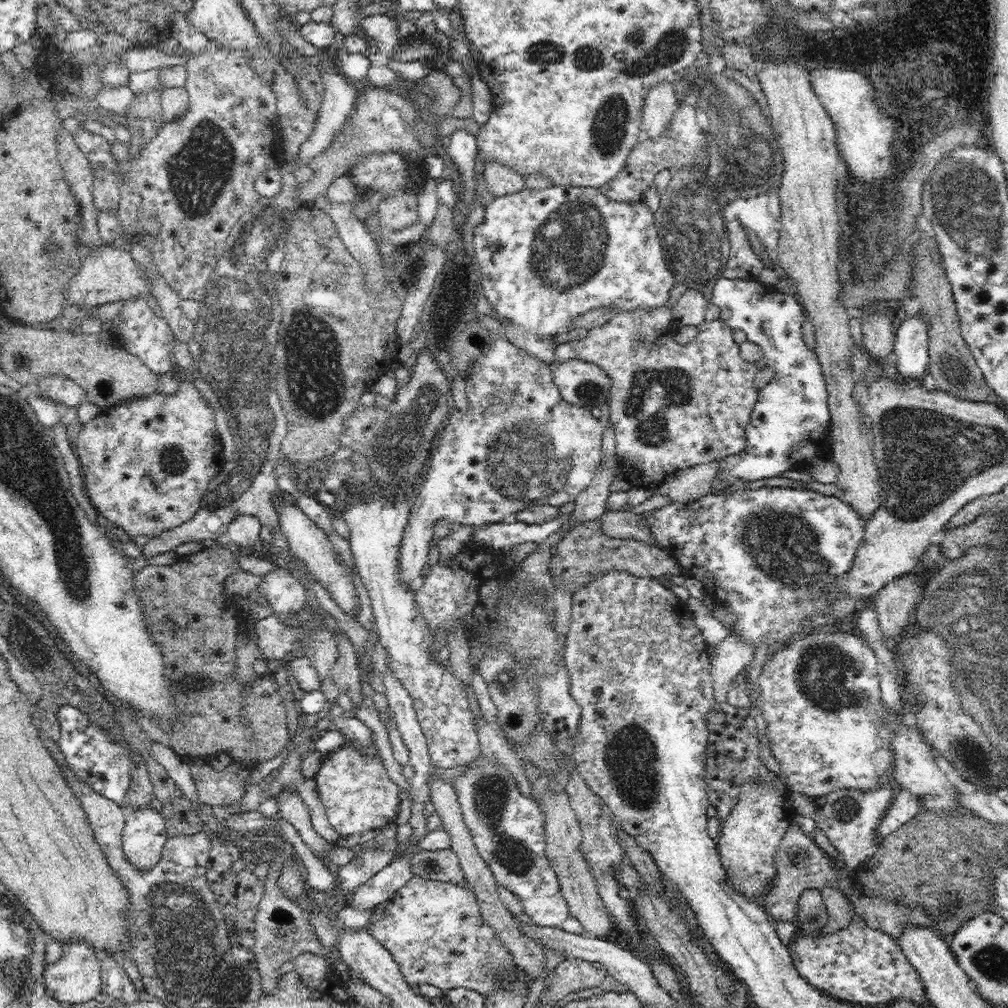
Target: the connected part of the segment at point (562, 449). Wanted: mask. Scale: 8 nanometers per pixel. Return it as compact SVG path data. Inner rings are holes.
M480 314L480 316L478 316L478 322L491 334L491 346L486 352L480 354L481 356L472 366L472 371L465 380L465 389L468 395L468 410L458 410L454 408L452 414L449 414L446 420L444 431L439 436L439 439L436 440L432 463L429 466L430 470L427 472L424 483L418 487L418 492L413 499L408 524L403 532L400 543L398 575L400 575L400 581L402 581L404 585L408 585L408 588L417 587L423 576L422 570L424 564L428 562L430 542L433 539L436 521L446 519L452 524L456 523L458 525L480 527L492 523L500 523L508 514L517 514L518 510L527 509L534 503L560 507L567 502L575 502L580 492L592 482L596 466L598 466L598 462L602 460L602 440L605 426L600 419L595 418L591 413L591 409L588 407L576 406L566 402L566 400L562 398L558 387L554 385L553 372L551 371L550 365L531 356L531 354L526 353L526 351L517 348L512 345L508 339L501 336L502 325L499 320L494 320L494 318L490 316Z

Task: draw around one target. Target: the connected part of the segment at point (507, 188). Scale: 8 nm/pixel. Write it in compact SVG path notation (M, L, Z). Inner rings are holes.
M499 160L485 162L484 182L488 192L495 197L512 194L524 189L524 179L513 168L504 166Z

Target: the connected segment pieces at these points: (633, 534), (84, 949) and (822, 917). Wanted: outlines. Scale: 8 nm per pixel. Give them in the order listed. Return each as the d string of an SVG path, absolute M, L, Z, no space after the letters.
M605 511L601 516L601 531L610 538L636 539L657 547L647 525L648 515L651 512Z
M78 939L62 944L62 957L54 963L47 963L43 977L46 992L56 1000L71 1007L73 1004L88 1002L98 996L101 991L101 961L94 949Z
M806 890L799 896L798 931L812 933L830 920L827 906L818 890Z

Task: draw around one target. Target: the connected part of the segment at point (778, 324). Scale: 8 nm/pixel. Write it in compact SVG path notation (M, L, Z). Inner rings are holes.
M720 277L715 282L715 287L713 288L712 294L712 303L718 308L720 308L720 321L725 324L727 327L734 330L742 330L746 334L746 339L751 341L752 343L758 345L763 350L763 356L768 368L772 368L772 371L775 373L774 379L770 380L764 388L761 388L758 393L758 400L756 401L755 407L752 409L752 414L750 417L750 422L748 422L748 426L746 429L746 437L747 442L745 443L745 448L742 452L739 452L735 455L727 456L724 461L720 460L718 464L720 474L730 474L740 479L740 482L743 484L752 482L754 480L760 480L765 478L772 478L772 476L779 476L782 472L786 472L786 470L792 470L792 468L796 468L793 464L806 464L808 461L810 463L810 458L812 456L824 456L824 454L830 454L833 450L830 450L830 437L829 430L830 422L831 422L831 414L829 413L829 404L827 401L828 398L828 389L826 379L824 379L824 372L822 371L822 366L820 366L820 362L818 361L818 356L815 351L808 349L808 346L805 344L803 340L802 326L806 320L805 310L803 306L800 304L800 300L797 296L788 295L784 293L780 293L776 288L772 288L770 286L764 285L759 280L756 281L743 281L740 279L729 279L726 277Z

